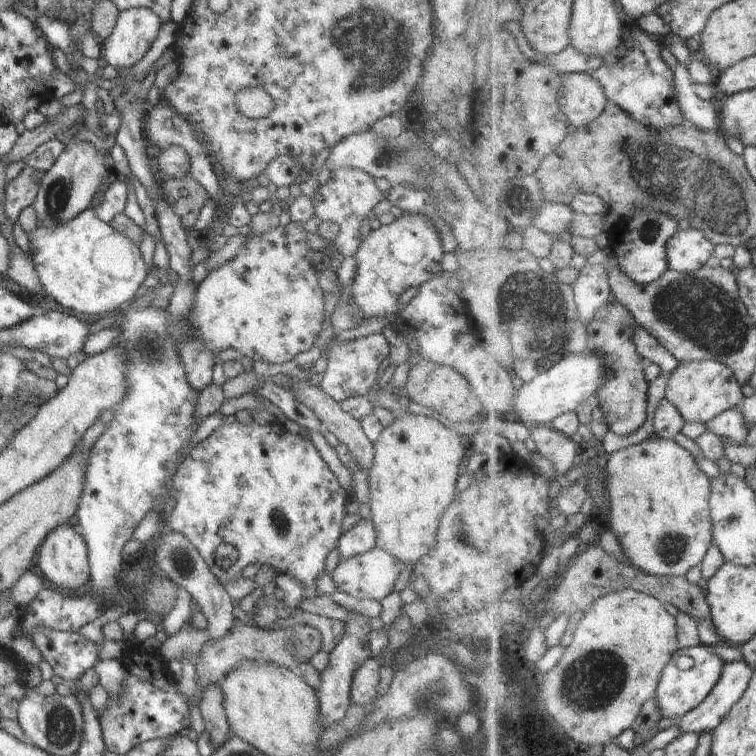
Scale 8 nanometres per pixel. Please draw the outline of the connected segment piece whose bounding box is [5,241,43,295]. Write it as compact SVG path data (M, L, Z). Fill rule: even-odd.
M14 243L9 244L9 261L5 274L14 282L24 286L32 294L40 294L43 290L40 279L34 270L29 256Z

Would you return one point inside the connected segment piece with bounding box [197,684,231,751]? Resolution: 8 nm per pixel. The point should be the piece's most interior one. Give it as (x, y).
(211, 705)

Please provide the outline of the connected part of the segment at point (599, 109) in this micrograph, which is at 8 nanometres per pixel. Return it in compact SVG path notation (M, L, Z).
M570 73L561 83L561 109L576 127L589 125L606 109L609 96L605 86L590 73Z

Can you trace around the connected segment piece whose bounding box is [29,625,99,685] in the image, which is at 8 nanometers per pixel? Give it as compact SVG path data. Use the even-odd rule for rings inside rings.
M40 625L33 628L32 637L29 640L41 652L43 659L52 666L56 677L62 678L65 684L71 685L75 680L81 679L85 670L92 668L99 660L98 648L79 633L66 632Z

